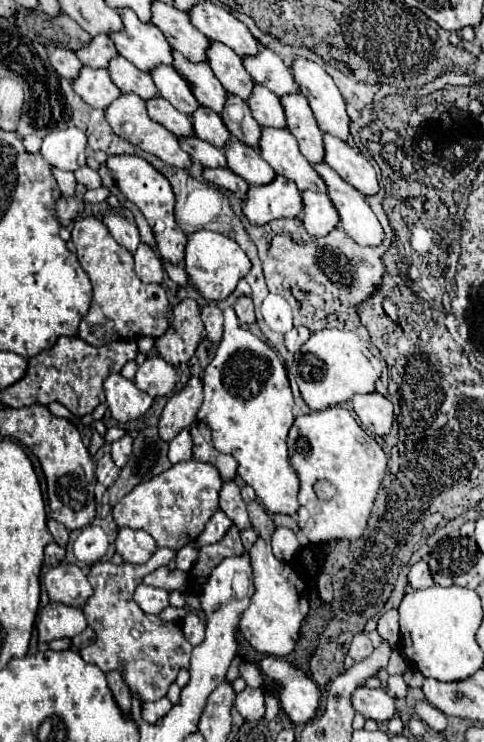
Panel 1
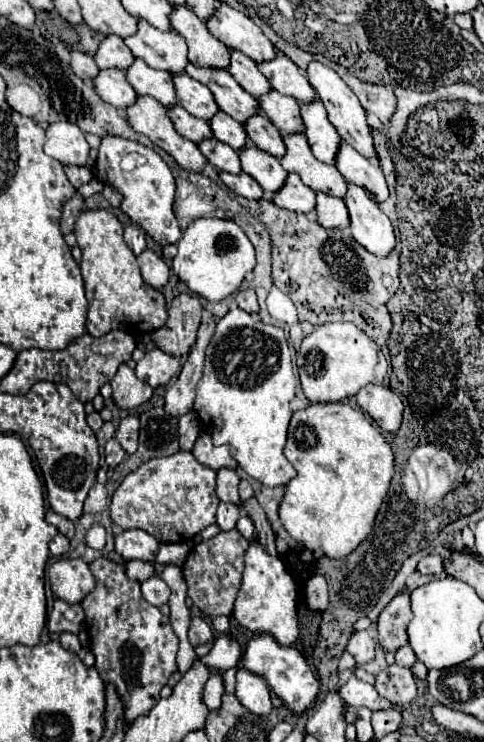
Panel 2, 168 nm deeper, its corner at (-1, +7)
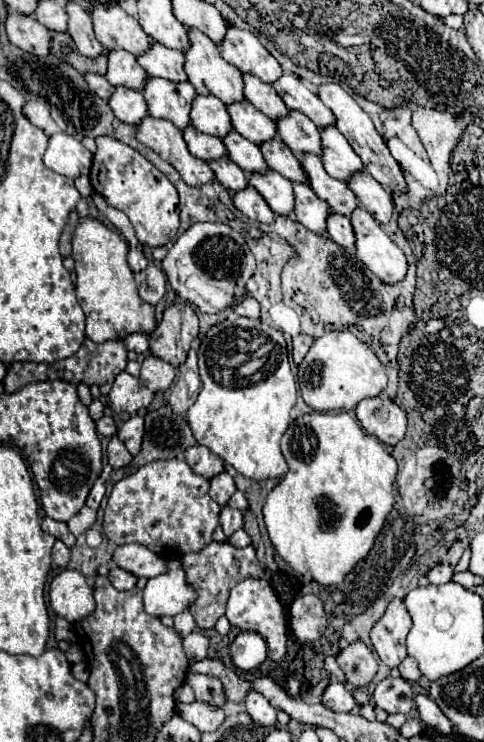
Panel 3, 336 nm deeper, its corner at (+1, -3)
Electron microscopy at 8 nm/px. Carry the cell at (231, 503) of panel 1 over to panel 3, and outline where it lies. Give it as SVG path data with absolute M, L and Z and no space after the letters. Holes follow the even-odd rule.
M228 472L210 478L210 498L216 500L220 506L224 506L234 492L236 492L236 484Z

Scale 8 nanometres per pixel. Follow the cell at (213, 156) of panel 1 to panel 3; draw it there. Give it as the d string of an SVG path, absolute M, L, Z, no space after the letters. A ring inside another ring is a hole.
M222 158L222 160L212 160L208 162L210 168L216 174L216 180L230 192L240 192L248 186L248 178L246 172L240 170L240 166L236 166L230 158Z

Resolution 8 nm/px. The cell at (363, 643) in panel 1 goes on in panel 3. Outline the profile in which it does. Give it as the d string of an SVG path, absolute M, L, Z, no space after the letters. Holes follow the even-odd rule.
M356 640L352 642L348 648L344 648L338 656L338 664L344 670L346 680L356 686L356 688L366 688L370 684L370 680L376 676L378 672L378 660L372 654L372 650Z

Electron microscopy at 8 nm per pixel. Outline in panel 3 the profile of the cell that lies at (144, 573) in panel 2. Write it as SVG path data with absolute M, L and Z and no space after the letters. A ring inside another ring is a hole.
M112 566L108 572L108 578L112 582L112 586L116 590L132 590L132 586L136 586L136 576L130 572L124 572L118 566Z

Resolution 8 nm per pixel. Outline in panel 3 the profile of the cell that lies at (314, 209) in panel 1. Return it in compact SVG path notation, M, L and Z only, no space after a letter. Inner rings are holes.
M332 214L328 218L328 228L326 228L330 240L334 240L336 244L340 244L342 248L352 248L354 246L354 230L350 224L350 218L342 216L342 214Z

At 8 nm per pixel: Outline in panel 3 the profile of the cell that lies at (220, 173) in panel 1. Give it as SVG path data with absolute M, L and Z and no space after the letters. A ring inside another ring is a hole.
M248 186L240 192L236 192L232 196L234 200L234 206L244 214L248 216L250 220L258 220L258 222L264 222L264 224L272 224L276 214L272 212L270 214L270 206L266 204L266 200L260 196L260 192L254 188L254 186Z

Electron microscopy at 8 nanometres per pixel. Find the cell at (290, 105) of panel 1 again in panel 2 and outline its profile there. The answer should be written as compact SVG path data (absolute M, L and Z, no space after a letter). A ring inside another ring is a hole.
M318 98L300 104L300 116L304 122L304 134L308 138L312 154L324 164L334 164L340 146L340 136L336 128L328 122L324 104Z

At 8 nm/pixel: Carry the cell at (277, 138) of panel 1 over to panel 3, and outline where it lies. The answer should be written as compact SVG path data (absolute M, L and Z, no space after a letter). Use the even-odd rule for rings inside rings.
M306 154L302 166L310 178L310 188L330 204L332 212L350 218L352 210L356 210L360 202L356 202L356 194L348 188L348 184L328 176L324 164L320 162L320 156Z

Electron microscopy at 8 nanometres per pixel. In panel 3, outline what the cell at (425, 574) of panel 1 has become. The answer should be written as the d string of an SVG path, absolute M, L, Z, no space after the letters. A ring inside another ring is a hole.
M438 564L438 566L434 566L426 576L428 576L428 580L430 580L432 584L444 584L444 582L450 582L450 580L452 580L454 568L452 568L450 564Z

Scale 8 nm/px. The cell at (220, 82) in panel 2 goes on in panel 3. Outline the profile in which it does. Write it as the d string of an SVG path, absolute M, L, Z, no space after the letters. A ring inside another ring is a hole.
M248 100L228 106L234 130L254 144L264 144L276 136L276 122L256 110Z

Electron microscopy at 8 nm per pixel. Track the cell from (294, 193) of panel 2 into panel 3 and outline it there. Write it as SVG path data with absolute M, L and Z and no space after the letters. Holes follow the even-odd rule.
M294 184L294 194L296 194L296 208L294 216L300 224L304 224L308 230L314 234L324 234L326 232L326 218L332 214L332 208L328 202L320 200L314 190L306 184Z

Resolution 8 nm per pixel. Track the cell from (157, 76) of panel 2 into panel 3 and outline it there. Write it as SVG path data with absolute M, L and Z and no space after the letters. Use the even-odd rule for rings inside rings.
M148 78L144 98L152 118L174 122L180 130L190 126L190 108L196 98L196 90L190 82L170 82L164 78Z

